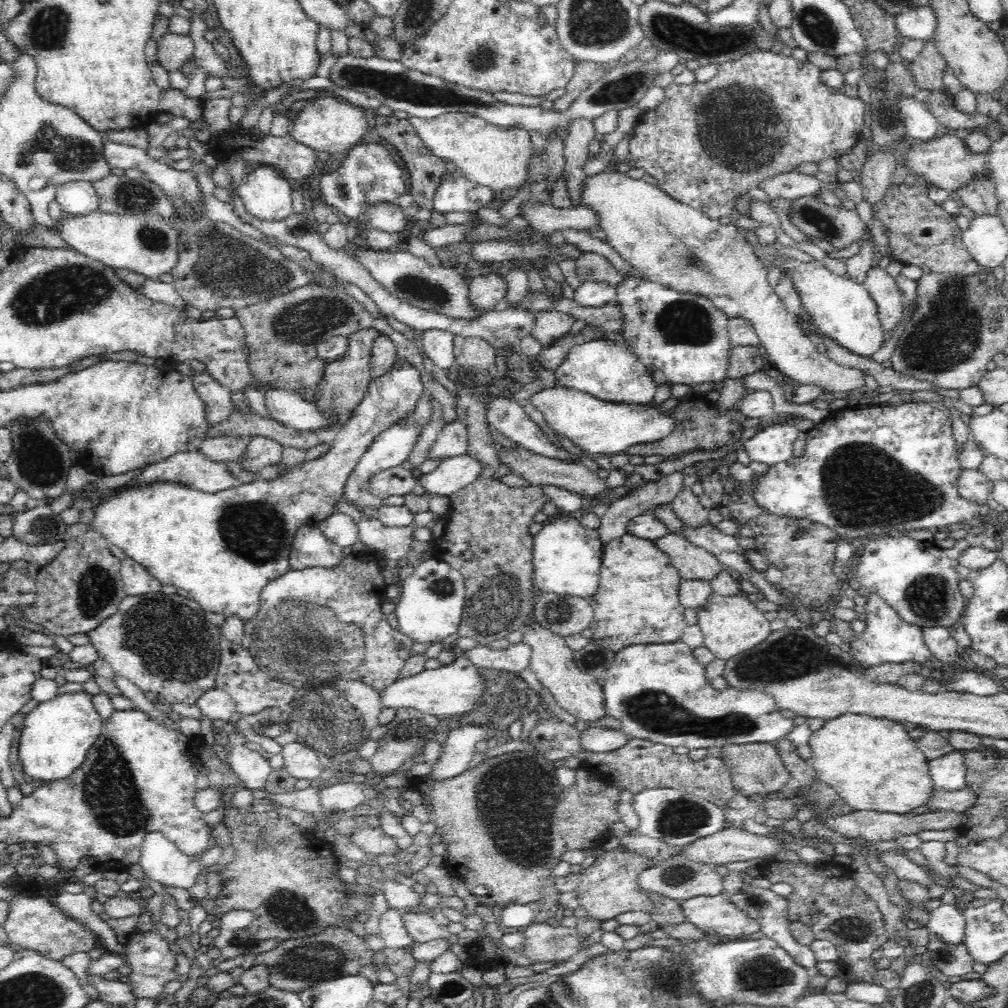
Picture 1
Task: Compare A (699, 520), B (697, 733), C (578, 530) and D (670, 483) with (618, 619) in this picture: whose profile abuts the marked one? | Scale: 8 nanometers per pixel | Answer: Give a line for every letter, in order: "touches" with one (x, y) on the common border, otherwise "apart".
A: apart
B: touches (649, 644)
C: touches (599, 576)
D: touches (616, 537)

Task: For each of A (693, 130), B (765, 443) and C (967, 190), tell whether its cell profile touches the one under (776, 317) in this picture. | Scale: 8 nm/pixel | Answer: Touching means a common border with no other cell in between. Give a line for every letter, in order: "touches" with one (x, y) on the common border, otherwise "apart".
A: touches (685, 204)
B: apart
C: apart

